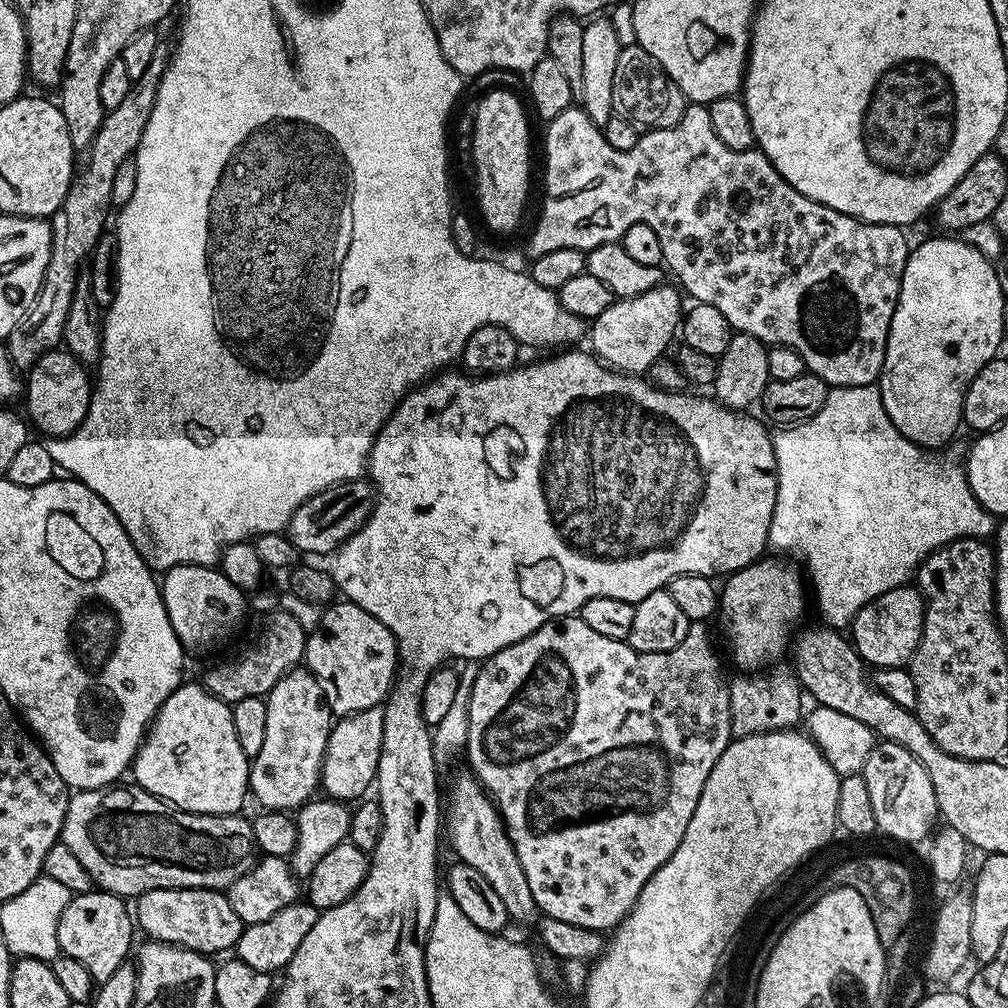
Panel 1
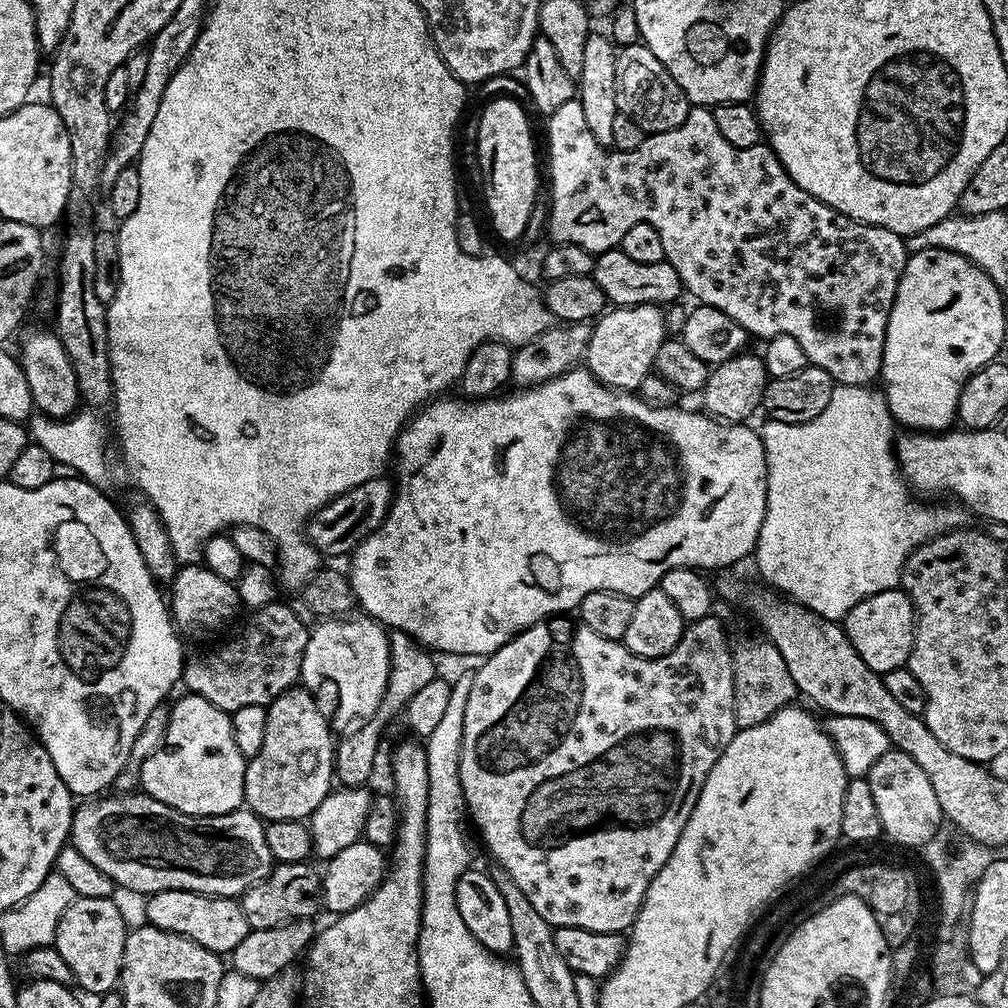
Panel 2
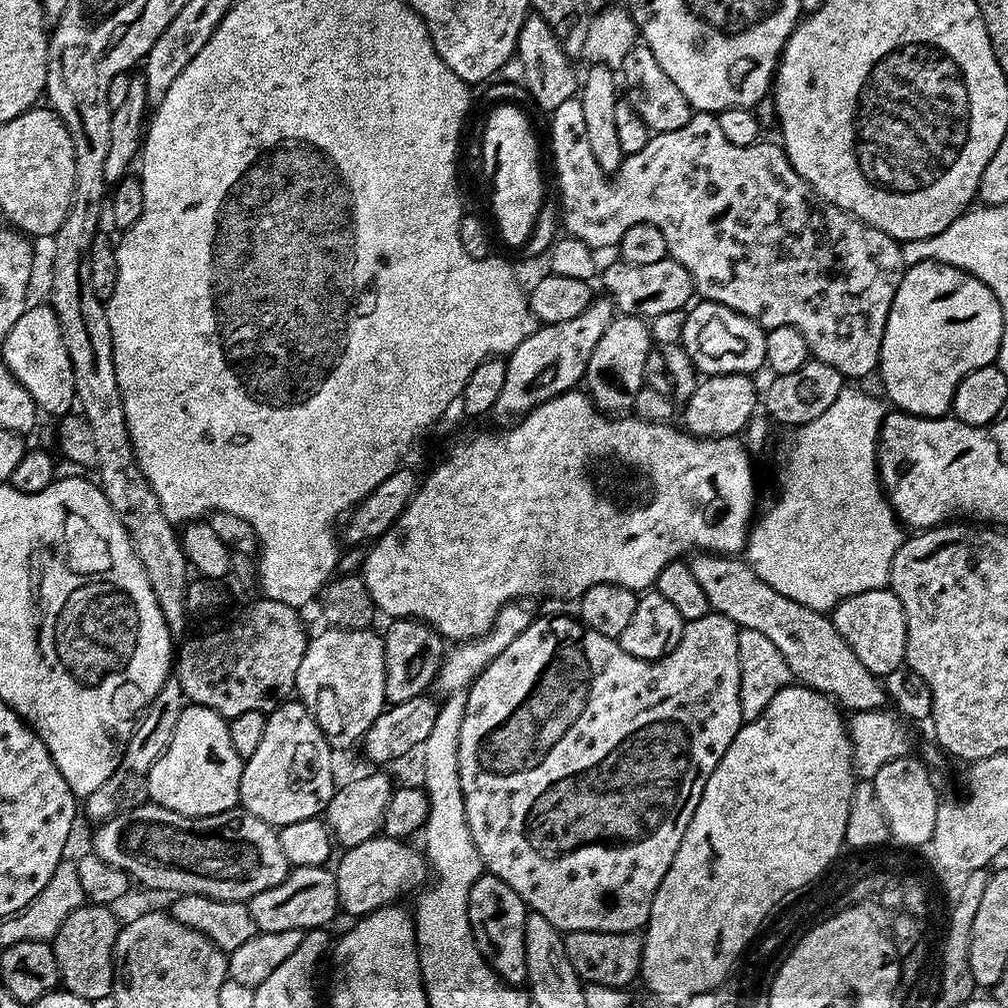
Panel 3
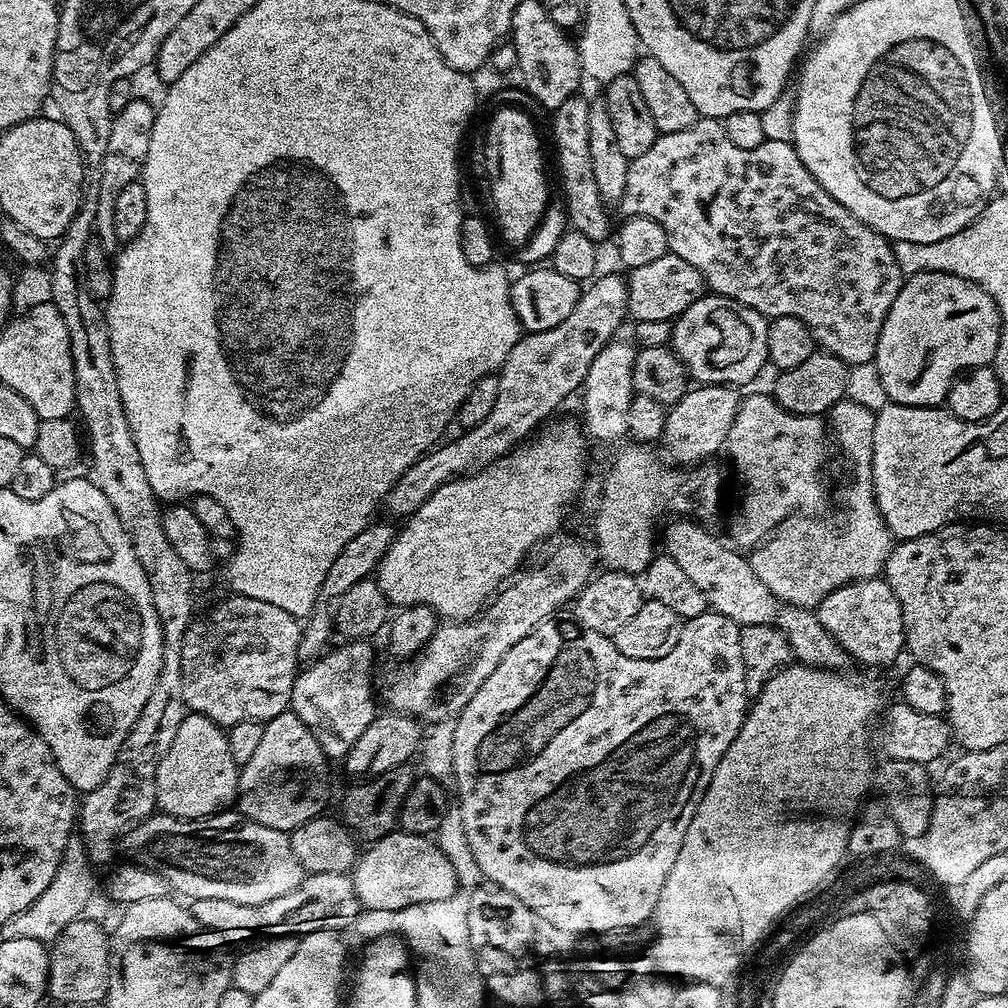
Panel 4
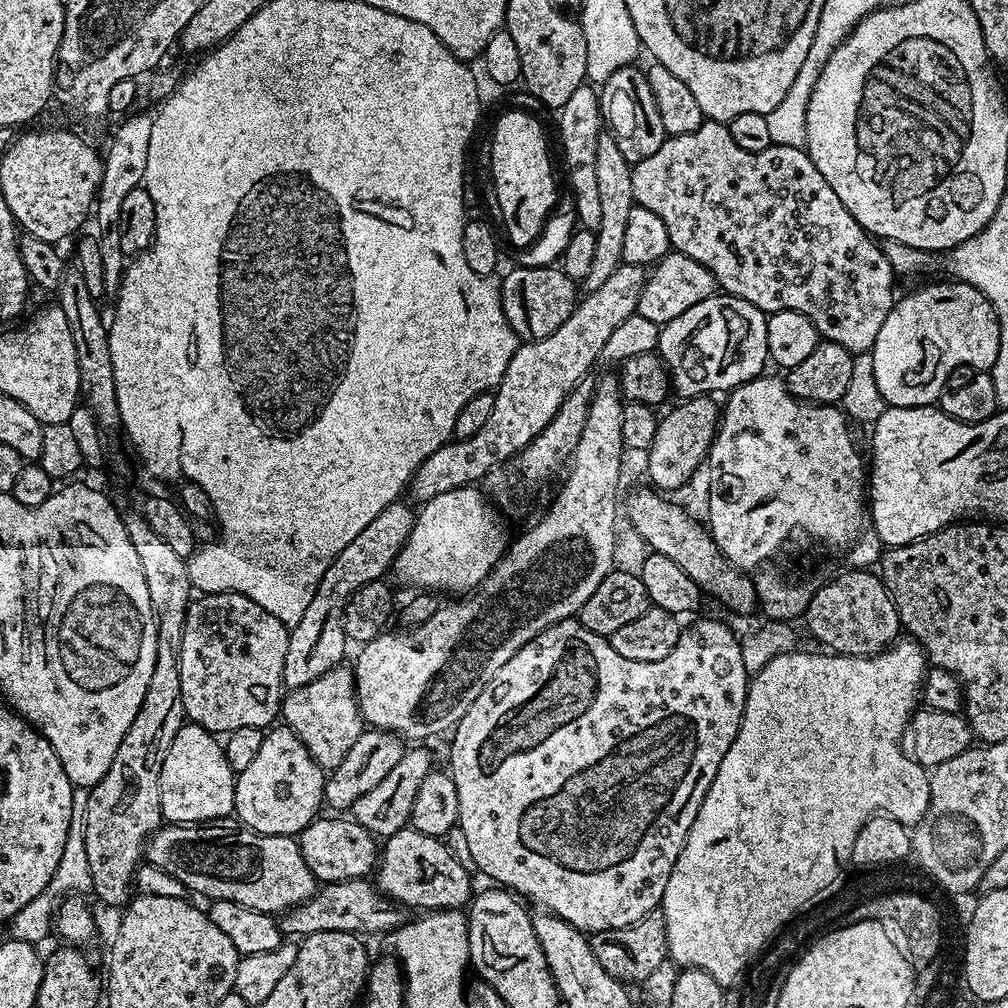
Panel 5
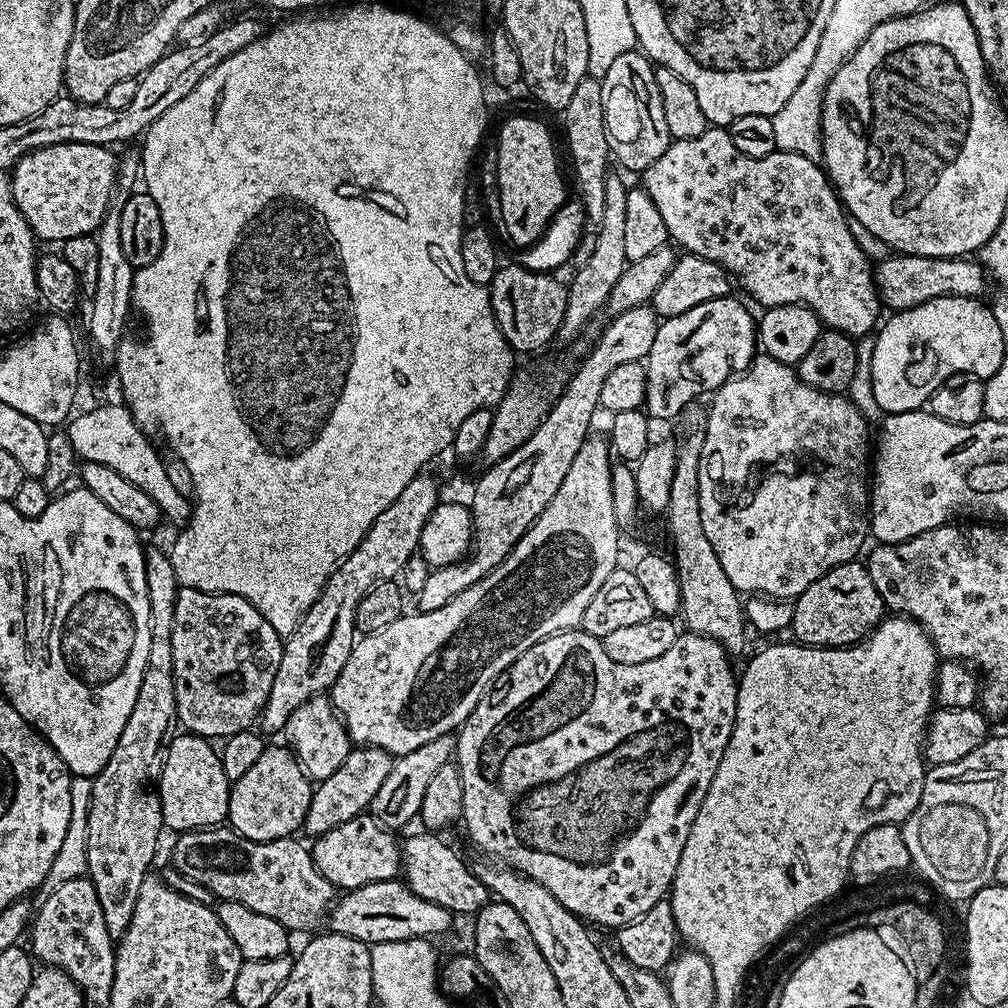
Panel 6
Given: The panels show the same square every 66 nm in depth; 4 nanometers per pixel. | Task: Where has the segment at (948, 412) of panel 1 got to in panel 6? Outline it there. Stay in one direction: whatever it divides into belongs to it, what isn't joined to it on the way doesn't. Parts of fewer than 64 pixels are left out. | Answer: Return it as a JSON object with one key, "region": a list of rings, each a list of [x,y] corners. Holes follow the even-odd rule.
{"region":[[[939,296],[930,302],[922,302],[922,306],[897,311],[888,321],[885,319],[879,325],[875,333],[872,385],[881,413],[923,409],[933,394],[954,375],[987,378],[995,374],[1002,365],[1002,330],[991,307],[987,303],[984,305],[984,302],[983,299],[970,296]]]}

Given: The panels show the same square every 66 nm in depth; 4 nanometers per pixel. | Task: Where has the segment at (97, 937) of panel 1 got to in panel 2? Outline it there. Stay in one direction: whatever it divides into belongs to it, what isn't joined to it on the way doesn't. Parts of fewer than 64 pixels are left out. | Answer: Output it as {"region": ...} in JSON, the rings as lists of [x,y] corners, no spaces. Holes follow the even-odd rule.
{"region":[[[77,896],[66,914],[62,914],[56,931],[55,950],[62,954],[62,962],[70,966],[75,987],[81,993],[93,992],[96,998],[119,985],[122,954],[130,931],[130,924],[124,921],[123,910],[114,901],[106,897]]]}

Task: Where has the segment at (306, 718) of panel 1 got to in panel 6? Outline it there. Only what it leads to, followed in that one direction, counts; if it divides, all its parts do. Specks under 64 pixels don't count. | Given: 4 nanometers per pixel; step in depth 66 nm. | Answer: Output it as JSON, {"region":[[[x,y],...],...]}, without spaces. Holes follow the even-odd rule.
{"region":[[[265,747],[254,767],[231,785],[227,823],[233,832],[248,840],[283,840],[303,829],[314,784],[297,762],[291,747],[283,747]]]}

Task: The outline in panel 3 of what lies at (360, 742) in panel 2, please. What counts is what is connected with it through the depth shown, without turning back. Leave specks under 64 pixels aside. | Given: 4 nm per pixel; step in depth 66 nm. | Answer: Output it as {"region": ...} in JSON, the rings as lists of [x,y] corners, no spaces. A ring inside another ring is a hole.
{"region":[[[395,617],[388,624],[382,632],[383,662],[387,678],[384,700],[387,705],[394,706],[423,695],[435,683],[446,655],[446,644],[443,637],[437,635],[427,623],[413,620],[412,617]]]}

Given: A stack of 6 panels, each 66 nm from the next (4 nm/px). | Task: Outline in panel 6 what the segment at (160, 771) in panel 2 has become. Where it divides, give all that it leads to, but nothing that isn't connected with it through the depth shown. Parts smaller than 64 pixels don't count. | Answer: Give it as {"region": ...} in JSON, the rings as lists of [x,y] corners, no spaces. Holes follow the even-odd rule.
{"region":[[[177,734],[173,736],[160,775],[160,805],[165,829],[173,833],[194,832],[202,828],[223,825],[228,819],[230,781],[222,770],[219,751],[211,748],[202,736]]]}

